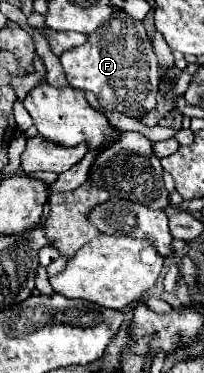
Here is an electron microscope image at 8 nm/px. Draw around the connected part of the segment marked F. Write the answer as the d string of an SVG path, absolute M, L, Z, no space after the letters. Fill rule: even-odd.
M141 21L103 23L95 33L87 35L87 45L79 45L61 55L65 77L71 87L93 91L107 109L141 119L157 105L159 69L151 41Z

